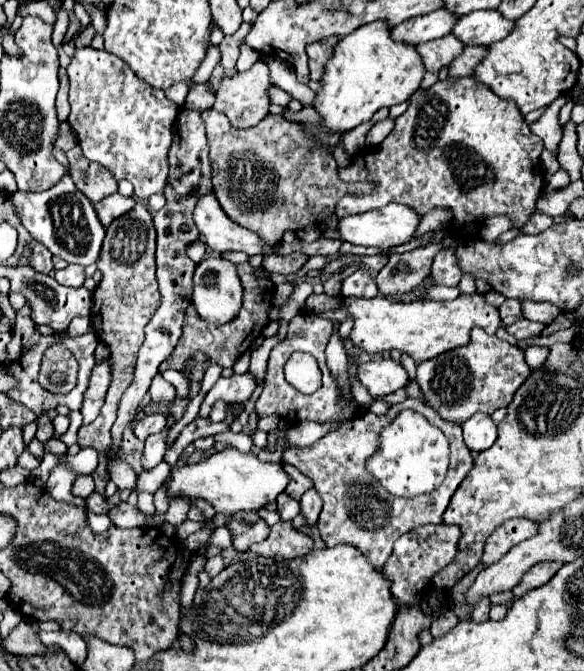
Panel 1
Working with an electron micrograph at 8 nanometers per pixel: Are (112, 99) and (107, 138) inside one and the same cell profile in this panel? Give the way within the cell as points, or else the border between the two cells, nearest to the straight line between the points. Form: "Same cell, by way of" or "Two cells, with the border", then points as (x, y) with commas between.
Same cell, by way of (112, 119)

